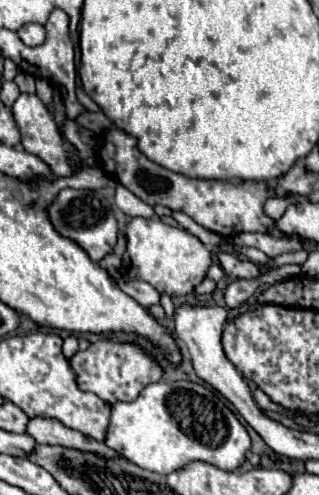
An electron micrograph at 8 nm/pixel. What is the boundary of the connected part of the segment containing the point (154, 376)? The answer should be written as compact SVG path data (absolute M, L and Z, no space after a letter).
M100 340L88 346L88 350L78 352L70 360L70 364L78 374L78 386L86 392L94 392L108 404L114 404L118 400L136 400L144 386L148 386L150 382L158 382L162 378L162 370L144 350L136 348L134 344L118 344L112 340Z

